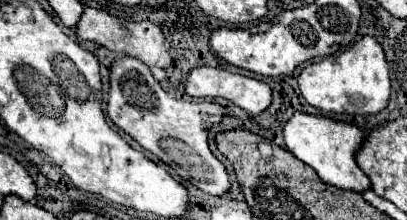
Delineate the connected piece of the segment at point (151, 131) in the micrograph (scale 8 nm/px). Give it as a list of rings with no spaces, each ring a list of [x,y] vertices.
[[[124,55],[110,65],[108,95],[108,117],[114,125],[126,131],[162,163],[170,165],[182,179],[208,195],[224,195],[230,189],[224,165],[208,147],[208,129],[222,119],[222,105],[214,101],[180,101],[170,97],[142,61]]]

